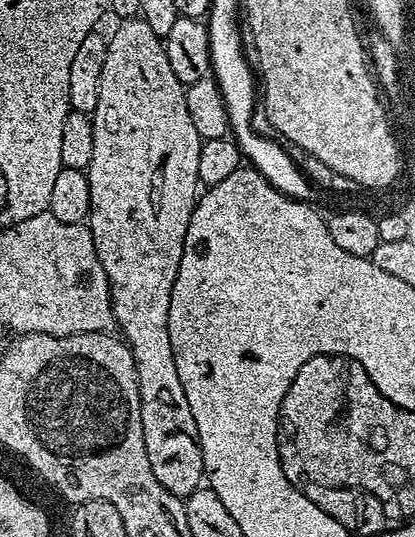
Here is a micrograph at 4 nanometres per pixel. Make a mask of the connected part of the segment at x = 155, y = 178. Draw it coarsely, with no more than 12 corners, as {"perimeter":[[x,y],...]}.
{"perimeter":[[118,23],[89,225],[153,476],[205,478],[169,344],[203,139],[164,39]]}

